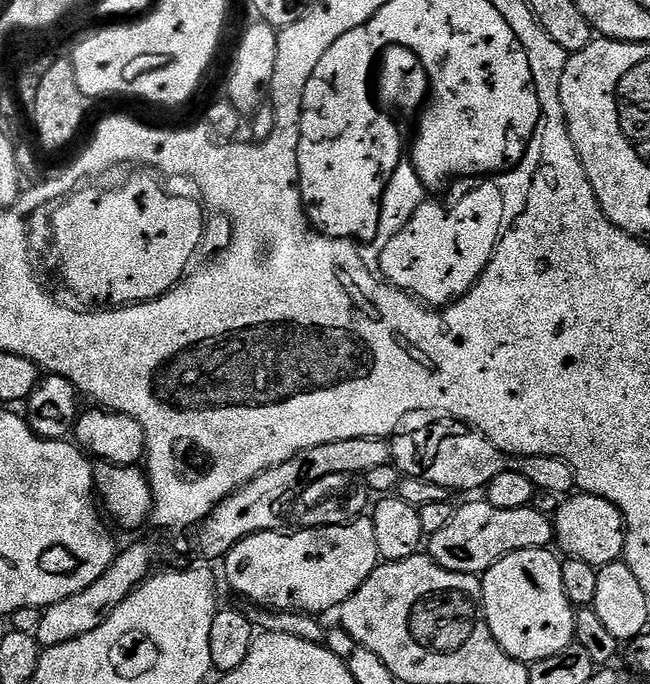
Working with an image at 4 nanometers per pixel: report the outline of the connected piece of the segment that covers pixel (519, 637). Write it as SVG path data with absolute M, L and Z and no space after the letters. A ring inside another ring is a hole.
M551 547L511 552L483 573L482 611L498 646L502 646L506 654L523 660L529 666L535 660L550 658L550 654L571 648L576 638L576 612L566 598L566 590L562 590L562 560Z

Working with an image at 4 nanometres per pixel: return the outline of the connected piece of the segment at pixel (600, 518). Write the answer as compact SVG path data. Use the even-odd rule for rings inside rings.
M569 495L554 515L555 547L565 557L581 560L598 570L608 564L617 563L623 557L624 534L622 514L609 500L601 496Z

